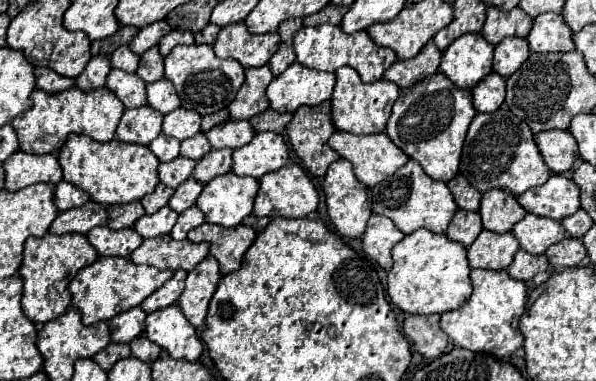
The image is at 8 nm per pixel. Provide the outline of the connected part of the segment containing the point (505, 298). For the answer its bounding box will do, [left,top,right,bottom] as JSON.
[440,269,528,359]

